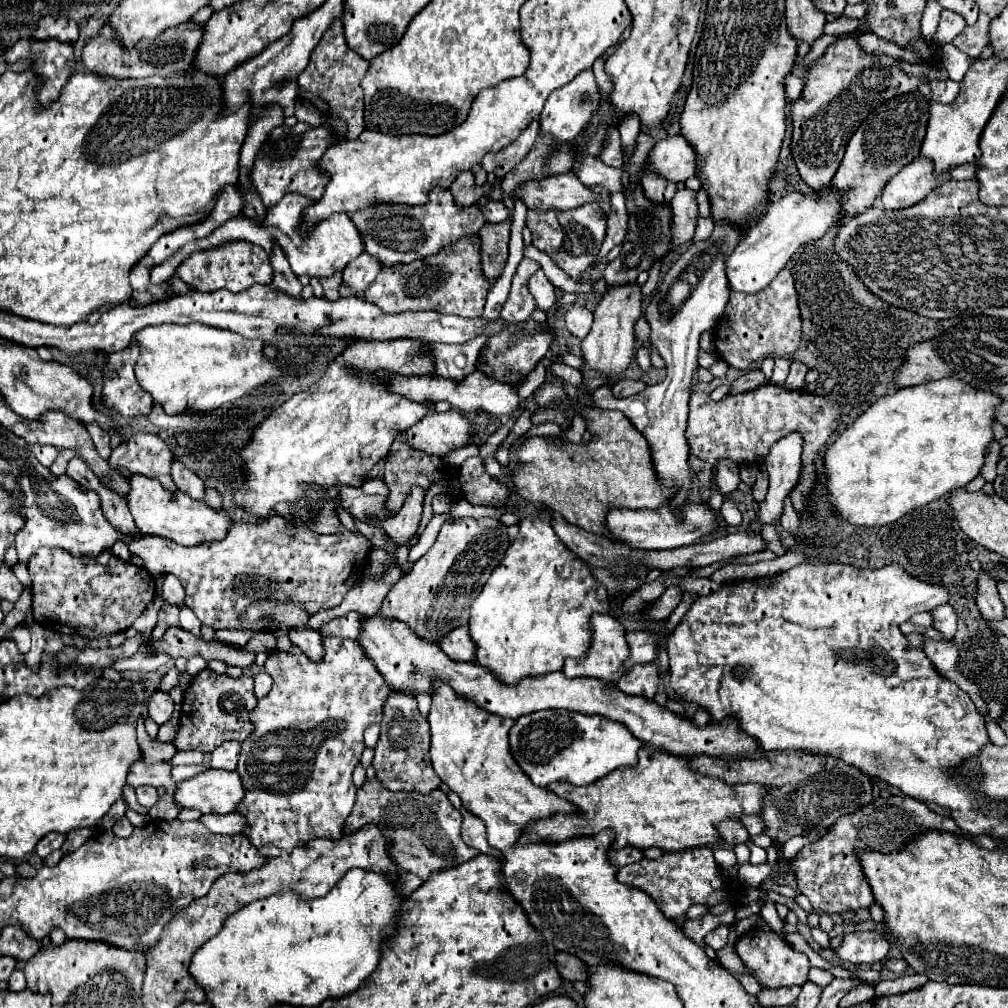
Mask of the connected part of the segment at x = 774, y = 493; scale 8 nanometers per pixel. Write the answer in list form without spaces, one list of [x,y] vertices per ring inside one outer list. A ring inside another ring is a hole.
[[[786,434],[770,446],[770,452],[764,458],[770,476],[770,488],[766,500],[760,502],[760,520],[766,524],[774,524],[774,520],[782,516],[782,502],[798,482],[802,468],[802,444],[804,442],[800,434]]]

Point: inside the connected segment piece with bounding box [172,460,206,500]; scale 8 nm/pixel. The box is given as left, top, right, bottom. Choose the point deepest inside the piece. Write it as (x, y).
(188, 482)

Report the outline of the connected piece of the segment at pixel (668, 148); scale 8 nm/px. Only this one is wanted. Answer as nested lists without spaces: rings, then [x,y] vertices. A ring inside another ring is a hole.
[[[682,134],[660,140],[650,152],[652,170],[670,182],[684,182],[696,174],[696,154]]]

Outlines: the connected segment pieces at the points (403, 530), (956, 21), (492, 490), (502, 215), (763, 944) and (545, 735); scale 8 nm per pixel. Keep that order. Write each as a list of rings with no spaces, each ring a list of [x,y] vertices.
[[[414,486],[408,492],[408,498],[404,500],[404,506],[400,508],[400,512],[388,522],[382,522],[380,528],[384,528],[398,546],[408,544],[408,538],[416,532],[420,524],[422,506],[424,506],[424,490],[420,490],[420,486]]]
[[[942,10],[942,18],[940,18],[940,26],[938,26],[938,32],[934,34],[934,40],[938,44],[950,44],[966,26],[966,20],[958,14],[958,12],[952,12],[952,10]]]
[[[474,456],[468,458],[462,464],[462,476],[460,476],[460,494],[468,500],[470,504],[482,504],[482,506],[492,506],[492,504],[506,504],[508,498],[508,488],[504,484],[498,484],[486,470],[482,458]]]
[[[484,200],[484,210],[482,212],[486,216],[486,222],[490,222],[490,224],[504,222],[512,216],[512,212],[502,202],[488,202],[488,200]]]
[[[760,928],[750,930],[736,942],[736,954],[758,980],[758,984],[764,988],[782,988],[792,984],[802,986],[804,982],[808,982],[808,956],[796,952],[784,938],[780,938],[774,932],[764,932]]]
[[[540,710],[516,720],[510,730],[510,748],[533,784],[546,788],[552,782],[588,786],[618,766],[636,766],[642,744],[622,722],[570,710]]]

